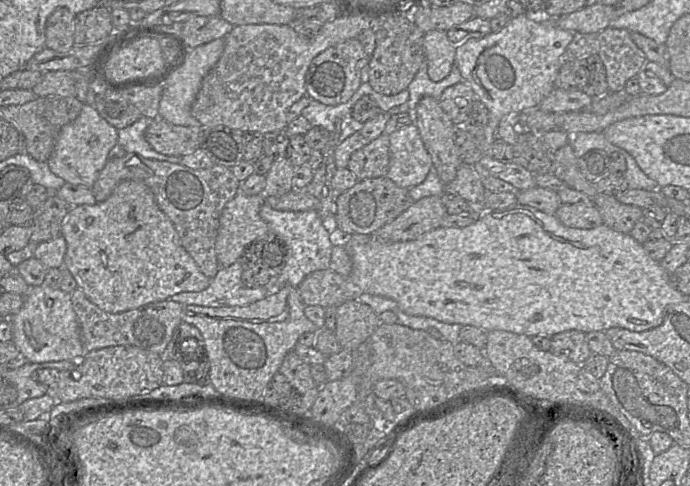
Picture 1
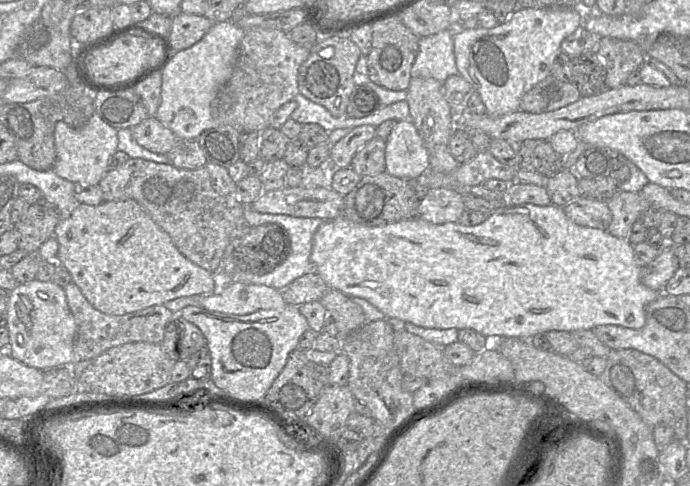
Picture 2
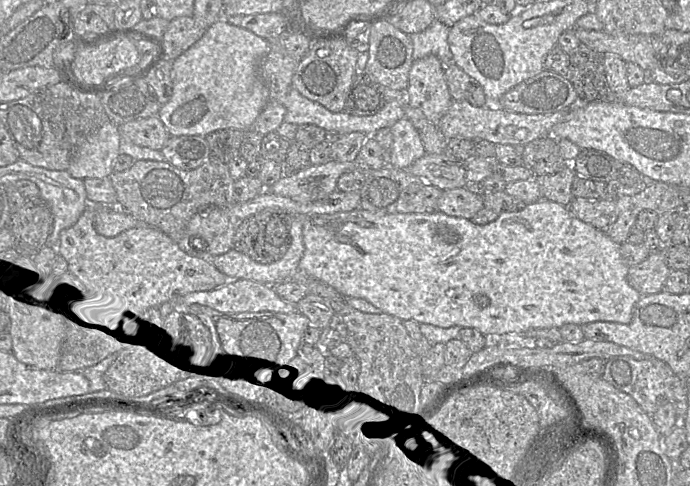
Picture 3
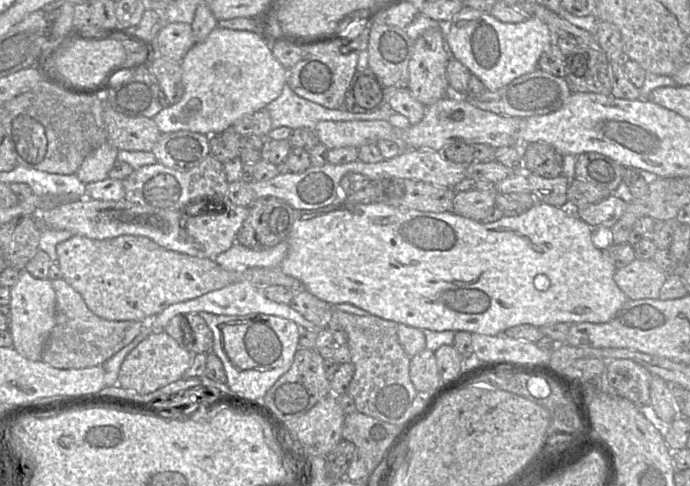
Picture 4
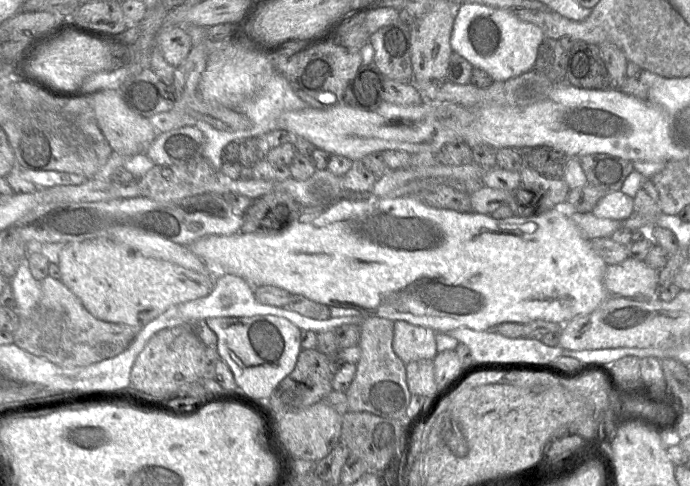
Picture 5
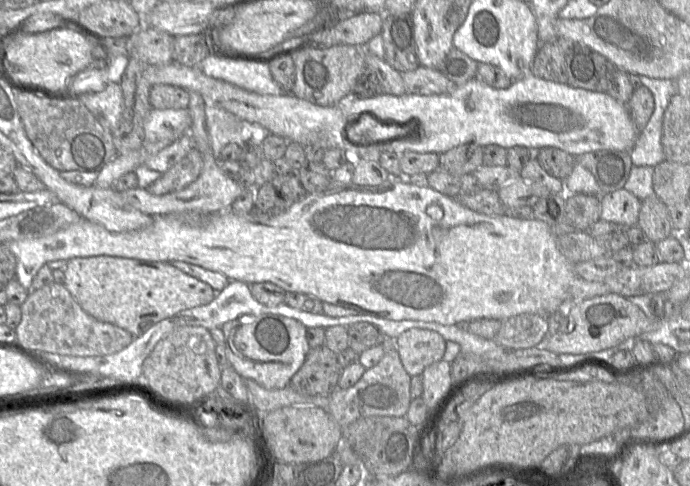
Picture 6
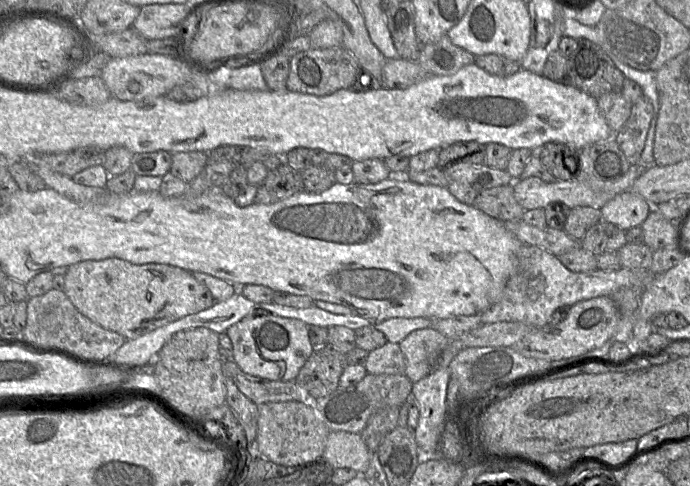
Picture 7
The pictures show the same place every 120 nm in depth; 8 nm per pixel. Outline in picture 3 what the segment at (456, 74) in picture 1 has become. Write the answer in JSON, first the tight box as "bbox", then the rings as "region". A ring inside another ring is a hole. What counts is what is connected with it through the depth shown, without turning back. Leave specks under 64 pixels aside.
{"bbox":[408,19,454,66],"region":[[[435,19],[424,31],[408,34],[413,43],[413,60],[437,56],[444,66],[454,63],[448,43],[449,27]]]}

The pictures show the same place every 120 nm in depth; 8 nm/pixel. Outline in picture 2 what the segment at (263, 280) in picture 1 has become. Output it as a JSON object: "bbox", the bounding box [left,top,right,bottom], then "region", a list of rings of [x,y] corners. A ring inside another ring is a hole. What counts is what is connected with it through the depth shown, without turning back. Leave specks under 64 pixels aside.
{"bbox":[231,224,290,275],"region":[[[277,224],[250,227],[241,238],[231,241],[235,267],[256,275],[273,271],[289,253],[290,238],[287,231]]]}

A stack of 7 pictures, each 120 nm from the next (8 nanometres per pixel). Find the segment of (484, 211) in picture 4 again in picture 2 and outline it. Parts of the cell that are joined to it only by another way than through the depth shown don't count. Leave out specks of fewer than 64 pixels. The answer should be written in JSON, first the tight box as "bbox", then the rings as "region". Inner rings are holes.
{"bbox":[418,188,465,224],"region":[[[434,188],[419,205],[418,217],[433,224],[457,223],[465,210],[461,192]]]}

